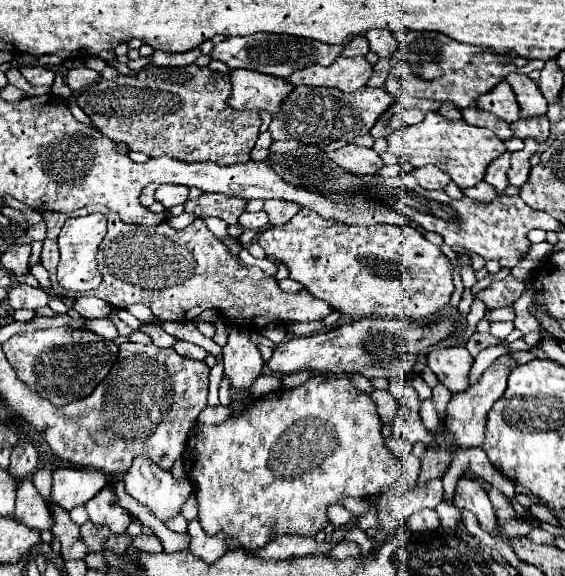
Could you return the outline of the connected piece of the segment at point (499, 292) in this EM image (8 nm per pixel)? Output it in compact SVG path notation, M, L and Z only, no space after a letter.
M505 277L501 281L493 281L487 289L475 293L475 299L481 299L487 309L511 307L527 287L533 287L531 281L517 281L515 277Z

